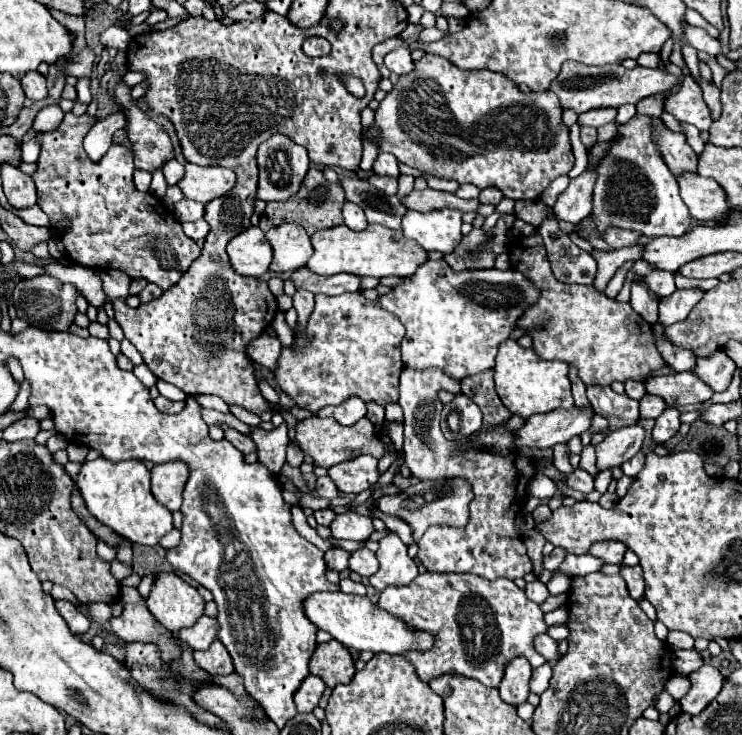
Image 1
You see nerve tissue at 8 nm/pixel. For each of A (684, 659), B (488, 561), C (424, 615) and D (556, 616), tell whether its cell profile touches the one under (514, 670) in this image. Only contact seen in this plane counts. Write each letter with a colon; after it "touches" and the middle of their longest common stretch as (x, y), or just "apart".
A: apart
B: apart
C: touches (511, 661)
D: apart

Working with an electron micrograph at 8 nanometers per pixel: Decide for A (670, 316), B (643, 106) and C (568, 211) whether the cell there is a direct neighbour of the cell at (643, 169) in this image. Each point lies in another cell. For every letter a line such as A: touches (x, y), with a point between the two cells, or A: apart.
A: apart
B: touches (643, 115)
C: touches (593, 189)

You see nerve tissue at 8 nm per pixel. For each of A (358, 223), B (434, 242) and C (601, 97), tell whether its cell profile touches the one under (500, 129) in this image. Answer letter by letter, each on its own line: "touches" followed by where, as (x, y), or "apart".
A: apart
B: apart
C: touches (557, 98)

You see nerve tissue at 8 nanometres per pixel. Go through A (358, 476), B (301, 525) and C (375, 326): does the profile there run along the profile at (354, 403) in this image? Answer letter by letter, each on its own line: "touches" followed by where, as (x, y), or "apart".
A: apart
B: apart
C: touches (342, 401)

